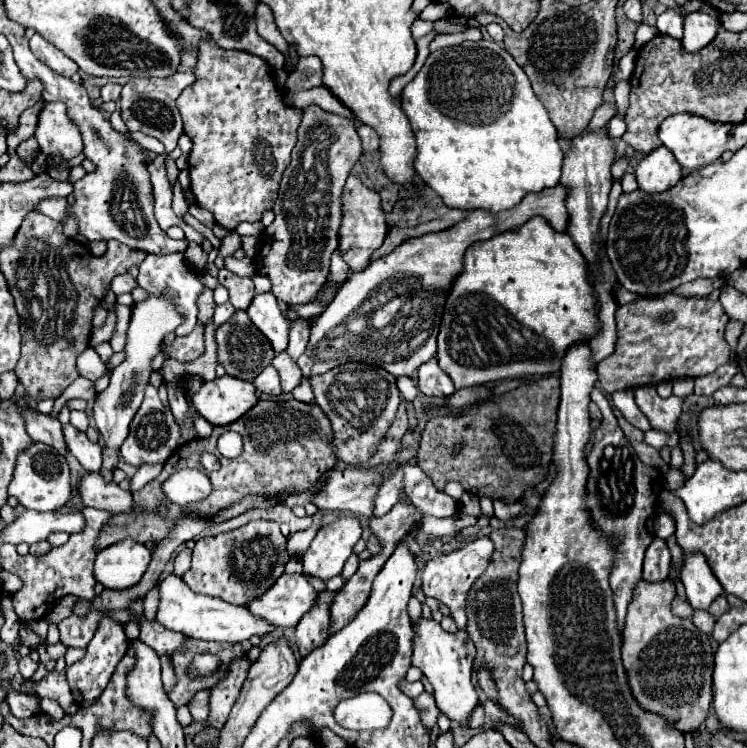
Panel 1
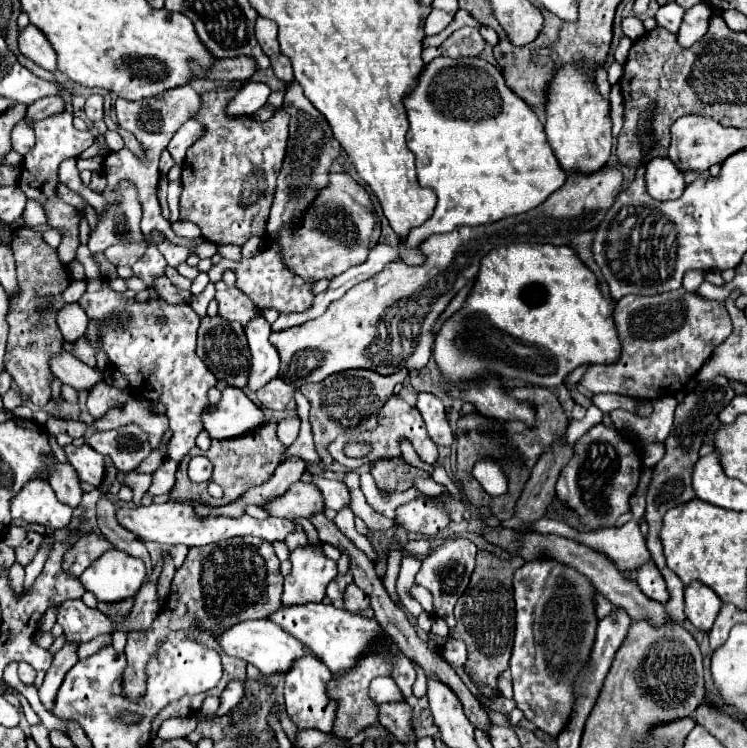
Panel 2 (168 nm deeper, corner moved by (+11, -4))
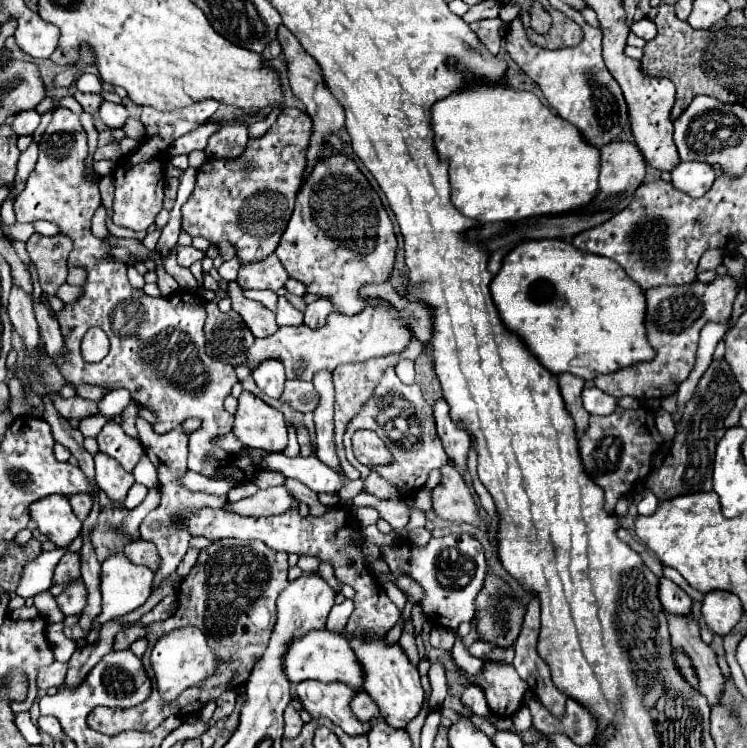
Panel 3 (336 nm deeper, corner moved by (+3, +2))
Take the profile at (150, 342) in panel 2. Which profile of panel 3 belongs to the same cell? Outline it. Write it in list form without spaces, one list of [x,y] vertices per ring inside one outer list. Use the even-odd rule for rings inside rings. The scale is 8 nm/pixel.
[[[56,108],[47,132],[39,142],[37,166],[31,172],[25,190],[15,200],[17,222],[53,222],[61,234],[67,234],[73,240],[69,266],[83,266],[87,270],[83,294],[57,312],[65,338],[65,352],[55,358],[53,364],[73,386],[97,384],[105,386],[107,392],[127,388],[141,408],[151,410],[157,416],[153,430],[159,434],[173,430],[187,418],[201,418],[203,426],[189,436],[189,470],[215,478],[229,466],[229,454],[223,448],[213,446],[211,440],[233,430],[233,416],[223,408],[223,400],[237,384],[235,370],[229,364],[213,360],[205,352],[203,324],[207,312],[201,296],[191,292],[177,292],[165,300],[147,296],[143,290],[129,284],[127,266],[113,260],[113,244],[93,236],[91,218],[101,206],[101,196],[97,180],[91,180],[85,170],[87,154],[87,136],[79,116],[68,108]],[[93,326],[101,328],[111,340],[111,350],[99,364],[89,364],[81,356],[81,340]]]

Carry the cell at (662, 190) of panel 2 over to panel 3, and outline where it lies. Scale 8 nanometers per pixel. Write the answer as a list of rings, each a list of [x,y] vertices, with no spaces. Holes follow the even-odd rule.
[[[681,162],[673,172],[673,186],[693,198],[703,196],[715,182],[713,166],[705,162]]]

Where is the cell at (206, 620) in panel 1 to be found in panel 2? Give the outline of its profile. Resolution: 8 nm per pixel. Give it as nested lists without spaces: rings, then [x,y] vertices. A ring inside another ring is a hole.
[[[249,620],[249,622],[237,622],[229,626],[227,630],[215,634],[219,646],[223,648],[225,654],[241,658],[253,666],[257,666],[265,674],[273,672],[287,672],[291,662],[305,654],[307,646],[299,640],[295,640],[291,634],[287,634],[281,626],[269,622],[269,620]]]

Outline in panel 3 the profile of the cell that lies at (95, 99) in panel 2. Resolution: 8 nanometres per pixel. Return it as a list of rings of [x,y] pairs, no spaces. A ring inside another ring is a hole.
[[[107,100],[99,108],[99,116],[101,116],[101,120],[107,128],[123,128],[127,118],[129,118],[123,104],[113,104],[113,102],[107,102]]]

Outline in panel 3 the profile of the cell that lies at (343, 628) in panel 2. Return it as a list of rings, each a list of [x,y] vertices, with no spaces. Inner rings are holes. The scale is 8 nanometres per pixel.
[[[353,638],[349,642],[351,642],[359,662],[363,664],[365,690],[373,698],[373,702],[377,704],[381,718],[391,728],[405,730],[405,726],[421,712],[421,706],[425,700],[425,692],[423,692],[417,668],[409,662],[409,658],[399,648],[399,644],[387,646],[385,640],[361,640],[361,638],[359,640]]]

